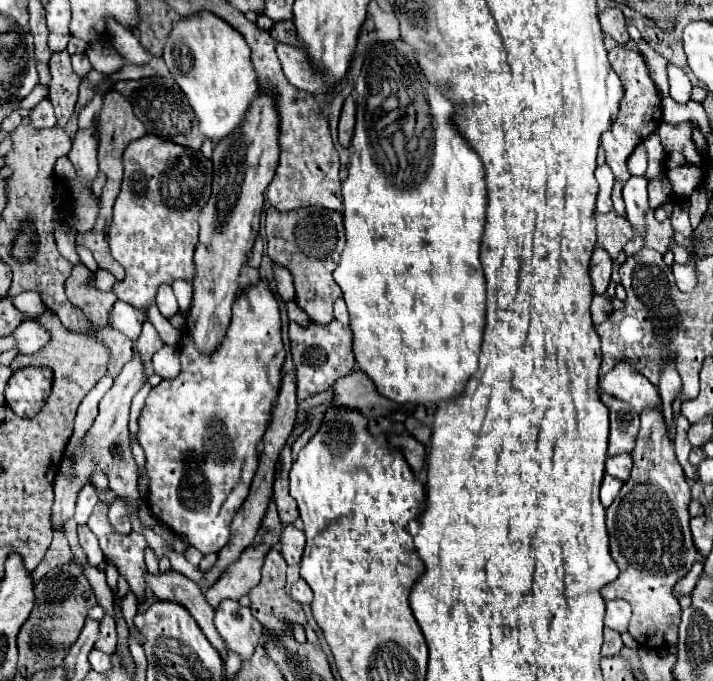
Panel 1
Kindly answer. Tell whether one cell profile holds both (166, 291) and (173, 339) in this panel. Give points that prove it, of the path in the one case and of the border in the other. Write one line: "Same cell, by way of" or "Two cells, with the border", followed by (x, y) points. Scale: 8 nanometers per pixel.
Two cells, with the border (155, 301), (160, 310), (160, 314), (162, 314), (162, 316), (164, 316), (166, 320), (170, 321)

